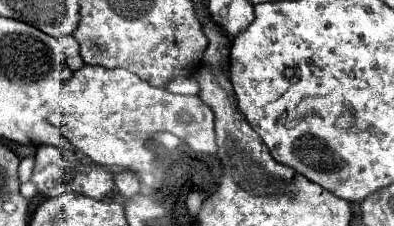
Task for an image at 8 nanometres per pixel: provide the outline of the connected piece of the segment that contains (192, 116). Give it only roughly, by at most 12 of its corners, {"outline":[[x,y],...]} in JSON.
{"outline":[[84,64],[50,124],[150,180],[146,142],[216,154],[214,114],[136,74]]}

